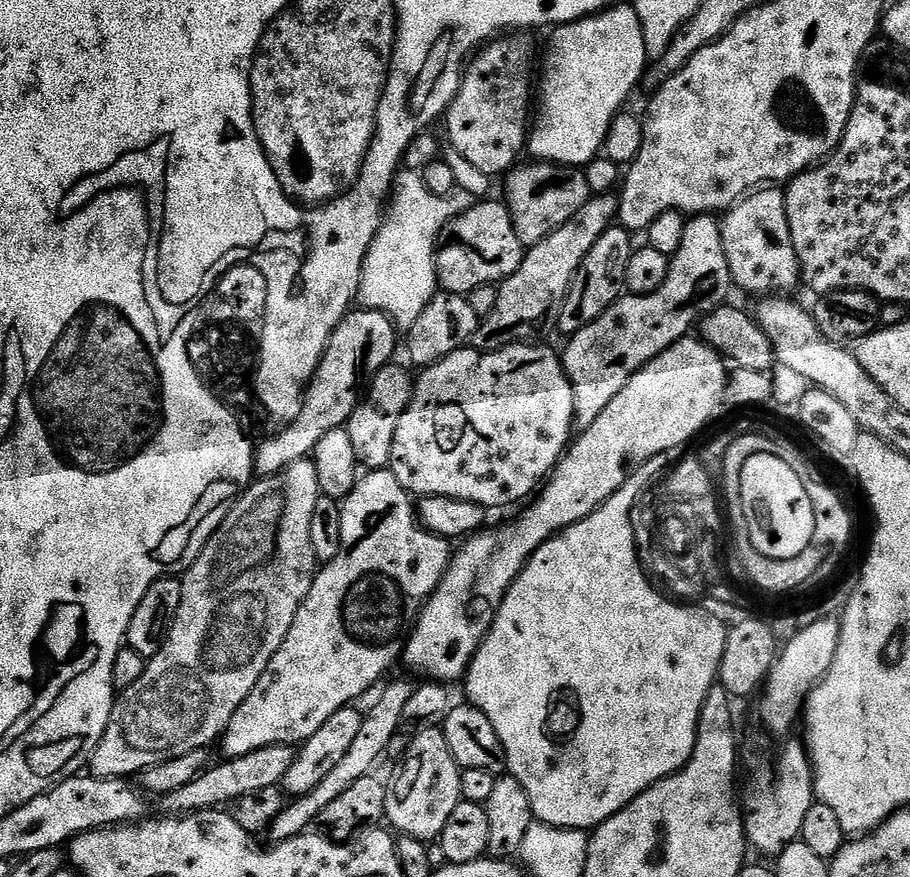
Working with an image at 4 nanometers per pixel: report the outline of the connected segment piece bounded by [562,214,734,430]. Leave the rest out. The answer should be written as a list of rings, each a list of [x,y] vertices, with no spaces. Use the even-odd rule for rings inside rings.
[[[712,214],[693,215],[685,223],[682,242],[668,261],[666,282],[662,282],[658,290],[645,296],[621,295],[597,320],[590,322],[590,326],[567,337],[565,344],[568,345],[565,346],[564,352],[562,348],[562,359],[564,372],[574,390],[575,427],[580,430],[589,428],[594,418],[598,418],[598,414],[602,414],[602,410],[606,410],[606,406],[610,406],[610,402],[618,398],[618,394],[622,394],[622,386],[626,386],[626,382],[635,372],[642,370],[644,364],[649,364],[651,360],[658,358],[658,354],[674,346],[674,342],[685,339],[691,333],[688,332],[691,328],[693,331],[709,312],[725,303],[727,292],[733,286],[730,266],[726,262],[726,250],[722,246],[720,220]]]

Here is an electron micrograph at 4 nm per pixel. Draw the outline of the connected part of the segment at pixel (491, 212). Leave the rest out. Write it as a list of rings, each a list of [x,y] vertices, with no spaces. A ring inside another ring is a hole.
[[[484,200],[473,203],[462,214],[440,231],[440,242],[436,250],[436,279],[439,287],[459,296],[473,292],[483,284],[499,285],[518,266],[522,266],[526,249],[514,230],[512,215],[507,203]]]

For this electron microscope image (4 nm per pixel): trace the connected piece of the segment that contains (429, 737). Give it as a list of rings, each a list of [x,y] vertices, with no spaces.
[[[443,727],[422,730],[422,734],[411,737],[407,744],[408,749],[405,750],[404,757],[401,758],[400,765],[397,766],[396,773],[392,776],[392,781],[389,779],[386,784],[388,793],[384,814],[387,823],[392,823],[391,827],[397,833],[432,842],[440,837],[446,826],[446,818],[454,814],[454,806],[458,806],[461,802],[460,774],[462,769],[456,763],[454,754],[450,754],[450,746],[446,746]]]

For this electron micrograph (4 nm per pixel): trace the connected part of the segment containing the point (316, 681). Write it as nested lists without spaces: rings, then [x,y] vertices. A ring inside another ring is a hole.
[[[391,470],[365,471],[357,479],[354,490],[350,490],[350,494],[344,497],[340,504],[340,513],[342,514],[342,542],[346,545],[347,550],[341,552],[338,558],[334,558],[317,571],[310,586],[310,594],[306,594],[302,606],[298,606],[298,614],[294,614],[290,634],[286,634],[278,654],[274,654],[274,658],[270,658],[270,666],[266,666],[262,678],[258,678],[258,686],[254,686],[254,690],[250,690],[246,702],[242,702],[242,706],[238,706],[238,710],[234,710],[234,718],[230,718],[222,737],[223,755],[229,760],[242,758],[254,750],[262,750],[266,746],[274,746],[275,744],[299,746],[314,734],[318,734],[318,730],[322,730],[322,726],[326,722],[326,718],[330,718],[330,714],[349,707],[353,702],[356,702],[359,696],[366,695],[395,666],[396,660],[398,664],[398,661],[403,657],[404,646],[408,643],[416,619],[420,617],[424,605],[435,594],[436,587],[440,585],[446,574],[448,561],[454,555],[449,541],[434,535],[418,522],[418,512],[414,507],[413,497],[404,491],[403,486],[398,482],[398,478],[394,478]]]

